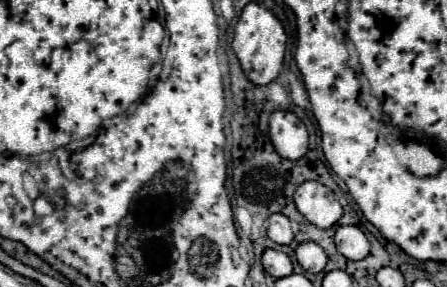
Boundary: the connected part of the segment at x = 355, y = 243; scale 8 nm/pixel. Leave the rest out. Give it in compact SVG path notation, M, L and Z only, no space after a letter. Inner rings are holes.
M339 226L335 246L347 260L363 260L369 254L369 240L357 226Z

